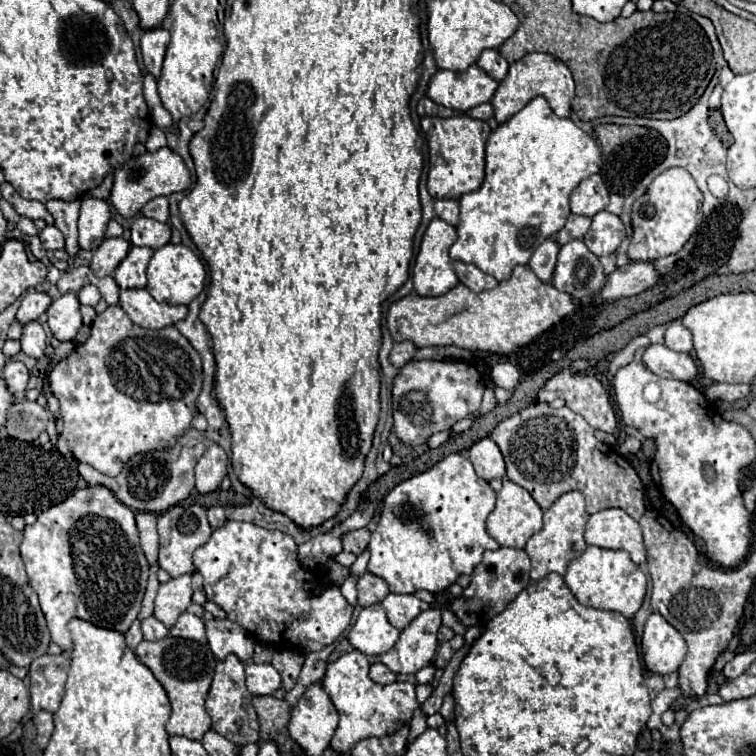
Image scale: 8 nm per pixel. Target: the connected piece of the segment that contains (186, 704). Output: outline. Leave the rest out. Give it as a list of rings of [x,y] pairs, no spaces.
[[[164,637],[160,641],[142,641],[136,649],[138,659],[150,667],[154,677],[162,683],[172,703],[172,715],[166,723],[168,735],[182,735],[188,739],[200,741],[202,735],[210,729],[210,717],[204,709],[204,701],[212,683],[216,657],[212,655],[206,643],[178,639],[178,637]]]

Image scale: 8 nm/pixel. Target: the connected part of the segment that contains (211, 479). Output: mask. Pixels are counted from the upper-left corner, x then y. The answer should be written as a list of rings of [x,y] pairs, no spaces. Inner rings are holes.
[[[210,445],[196,463],[196,489],[200,493],[214,491],[228,471],[228,457],[220,445]]]

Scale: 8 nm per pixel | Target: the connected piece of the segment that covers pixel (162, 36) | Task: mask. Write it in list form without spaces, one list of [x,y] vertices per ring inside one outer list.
[[[162,27],[142,33],[140,47],[142,47],[144,65],[146,65],[146,71],[154,75],[154,79],[158,79],[162,73],[162,61],[166,57],[168,41],[170,41],[170,33]]]

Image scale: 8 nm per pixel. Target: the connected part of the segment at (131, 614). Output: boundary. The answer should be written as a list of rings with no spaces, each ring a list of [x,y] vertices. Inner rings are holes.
[[[86,487],[78,489],[66,501],[40,513],[34,525],[26,525],[24,541],[20,553],[26,565],[26,573],[32,589],[40,599],[42,613],[46,617],[52,641],[64,651],[72,649],[72,639],[68,635],[66,623],[72,617],[92,621],[100,627],[110,627],[126,633],[130,623],[140,611],[144,589],[148,583],[148,561],[138,545],[138,529],[134,523],[134,513],[114,497],[106,487]]]

